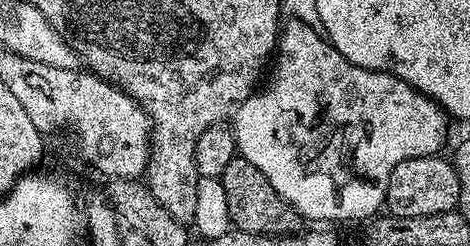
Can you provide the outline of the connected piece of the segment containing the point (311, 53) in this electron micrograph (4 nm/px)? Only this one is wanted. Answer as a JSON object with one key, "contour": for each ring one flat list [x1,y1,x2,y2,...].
{"contour":[[289,19,285,22,277,38,275,64,272,66,272,69,274,68,273,78,269,82,267,82,268,80,264,82,264,85,266,84,265,90,263,90,263,85,260,91,253,92,231,114,231,128,237,140,238,154,243,159,247,159,247,163,255,163,255,167,259,167,259,171,263,171,263,175,267,175,271,187,275,187,275,191,279,191,279,195,283,199,287,199,287,203,291,203,291,207,297,210,302,218,309,220,310,217,313,223,361,220,364,222,366,219,372,218,384,206,385,192,387,191,387,183,391,179,391,171,395,171,395,167,399,163,416,157,432,157,442,152,441,144,444,143,445,136,449,133,450,118,436,101,425,96,415,87,411,87,403,79,399,79,390,73,364,69,347,59,343,59,343,55,339,55,337,48,322,36,314,26,304,25,302,21,296,19]]}

